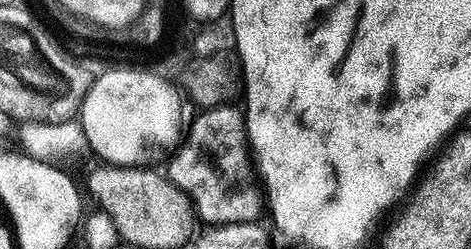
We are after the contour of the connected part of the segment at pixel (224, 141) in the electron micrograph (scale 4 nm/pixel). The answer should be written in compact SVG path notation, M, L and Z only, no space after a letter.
M227 103L201 110L173 150L168 168L172 184L188 195L197 220L207 226L257 222L264 213L264 193L256 180L250 141L246 138L246 115L236 106Z

